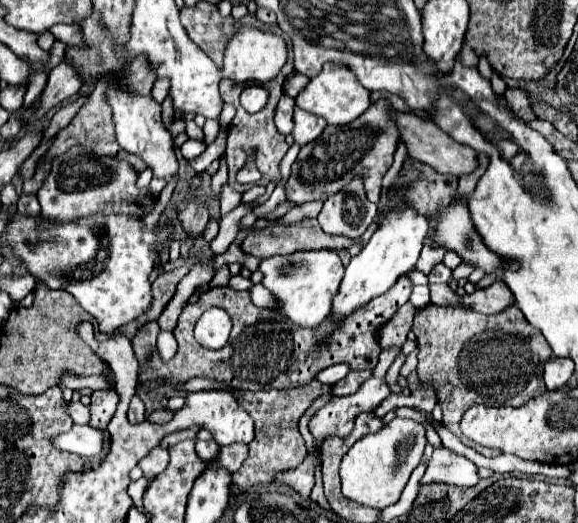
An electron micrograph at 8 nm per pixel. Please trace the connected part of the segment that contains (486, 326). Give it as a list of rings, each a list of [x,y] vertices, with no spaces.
[[[430,304],[414,316],[412,332],[418,338],[418,376],[436,386],[444,412],[442,424],[452,430],[466,446],[492,456],[492,450],[474,444],[460,432],[462,414],[474,404],[522,406],[542,390],[542,368],[552,356],[544,336],[528,324],[516,306],[486,316],[472,308],[452,308]]]

